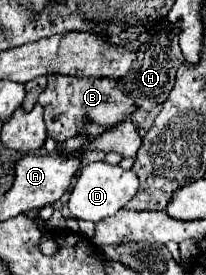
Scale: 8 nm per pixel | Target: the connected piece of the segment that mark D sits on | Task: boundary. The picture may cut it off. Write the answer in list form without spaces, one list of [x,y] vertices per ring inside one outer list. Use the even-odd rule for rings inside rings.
[[[103,161],[89,163],[83,167],[79,175],[67,207],[73,217],[97,223],[97,221],[103,221],[105,217],[115,215],[119,209],[123,209],[125,203],[137,193],[137,187],[139,187],[139,179],[133,171],[125,171],[119,165],[107,165]]]

